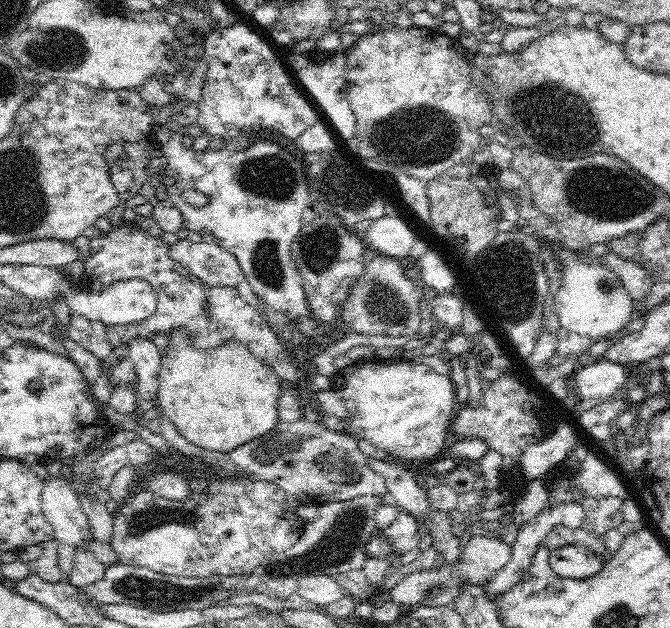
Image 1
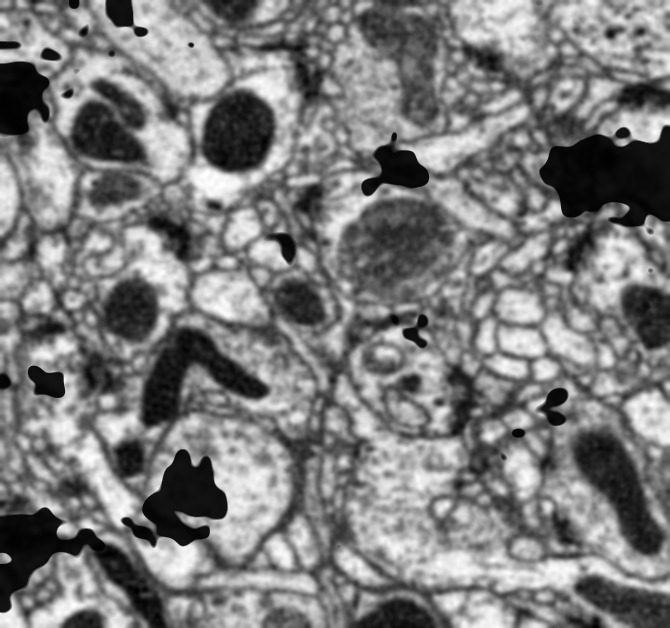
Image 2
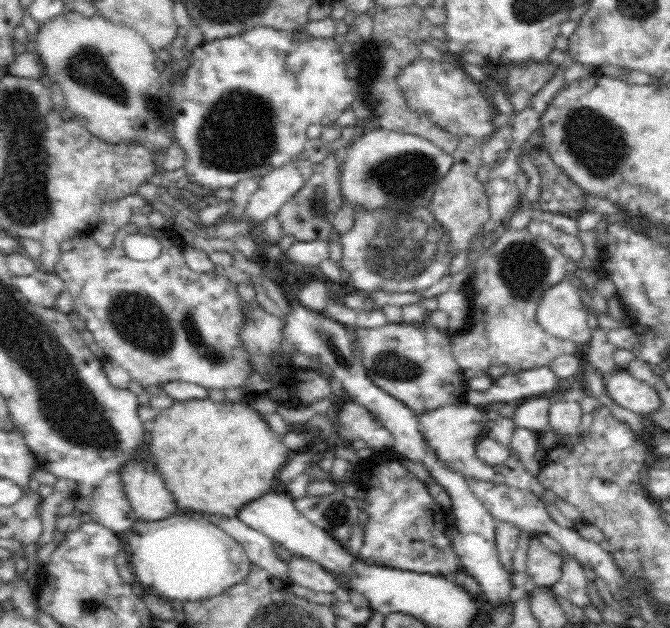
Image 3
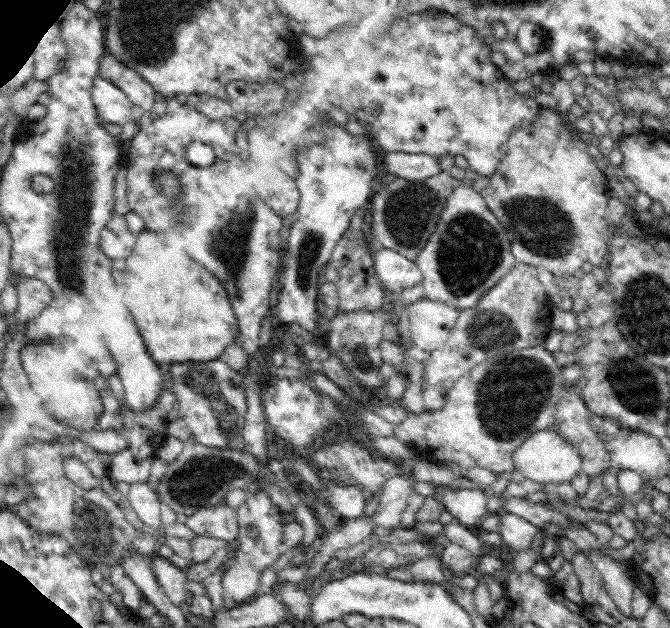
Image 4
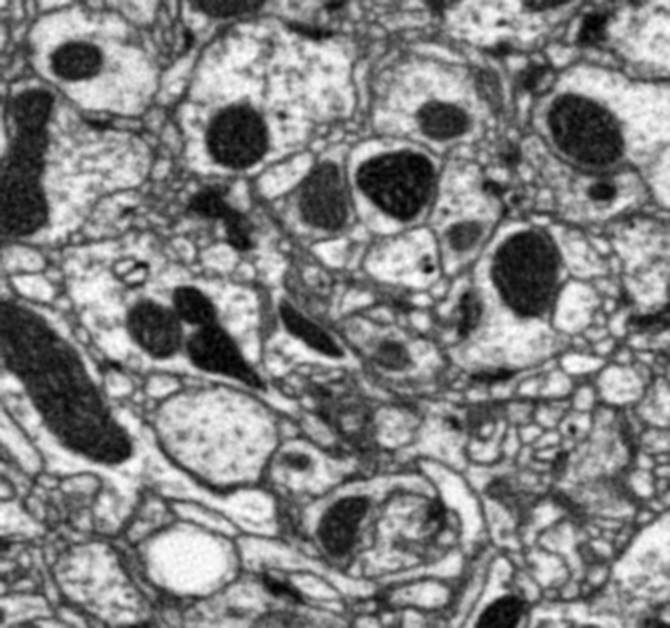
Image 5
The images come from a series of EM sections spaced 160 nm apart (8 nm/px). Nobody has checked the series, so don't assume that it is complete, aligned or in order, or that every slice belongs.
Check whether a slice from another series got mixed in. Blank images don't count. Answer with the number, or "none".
none

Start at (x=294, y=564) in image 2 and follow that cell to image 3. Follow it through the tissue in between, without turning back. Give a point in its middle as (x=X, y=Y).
(x=259, y=548)

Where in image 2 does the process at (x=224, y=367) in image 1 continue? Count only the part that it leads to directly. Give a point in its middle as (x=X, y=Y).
(x=230, y=481)

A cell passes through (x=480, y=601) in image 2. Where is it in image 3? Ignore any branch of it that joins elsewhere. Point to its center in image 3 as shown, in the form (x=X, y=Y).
(x=442, y=604)

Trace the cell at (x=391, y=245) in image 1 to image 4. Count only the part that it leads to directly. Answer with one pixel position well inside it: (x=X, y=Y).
(x=395, y=274)

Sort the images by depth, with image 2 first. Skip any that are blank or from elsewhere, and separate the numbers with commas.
2, 3, 5, 4, 1

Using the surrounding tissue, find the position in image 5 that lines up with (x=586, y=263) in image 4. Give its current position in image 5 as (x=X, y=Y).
(x=494, y=123)

